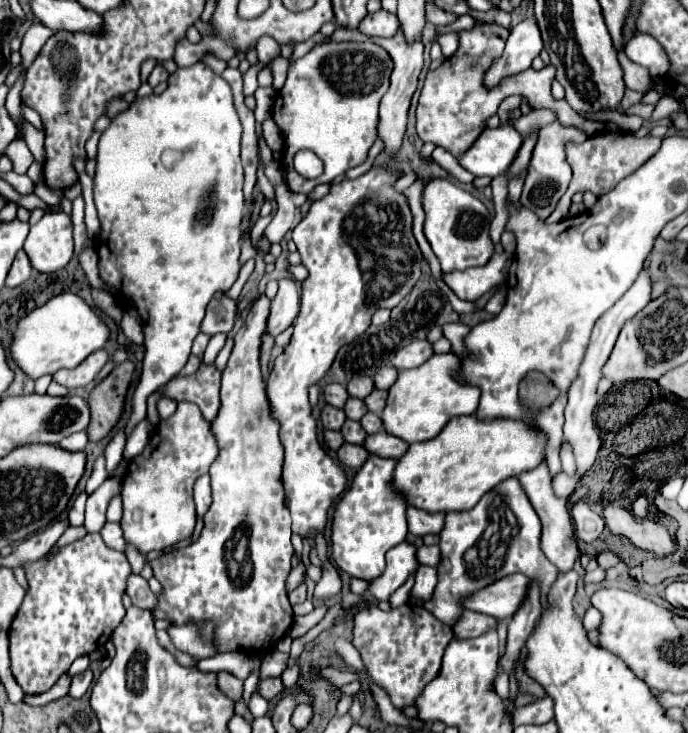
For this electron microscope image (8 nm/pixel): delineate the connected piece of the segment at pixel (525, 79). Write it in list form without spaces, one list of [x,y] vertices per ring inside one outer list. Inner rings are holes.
[[[477,20],[471,30],[459,32],[459,48],[447,60],[447,64],[441,64],[437,70],[427,72],[427,78],[421,88],[421,96],[419,96],[419,106],[417,106],[417,134],[423,142],[433,142],[435,146],[447,148],[453,156],[459,156],[461,152],[465,152],[465,148],[469,148],[469,144],[473,144],[473,140],[477,140],[477,136],[487,126],[487,118],[493,116],[499,104],[511,94],[521,94],[533,108],[555,110],[557,120],[561,124],[585,128],[589,136],[605,130],[603,122],[585,120],[567,102],[553,100],[551,96],[551,82],[555,78],[553,66],[545,66],[543,70],[527,68],[525,72],[503,78],[497,86],[487,88],[483,84],[483,78],[487,70],[491,68],[493,60],[497,60],[503,54],[507,36],[509,32],[505,28]]]

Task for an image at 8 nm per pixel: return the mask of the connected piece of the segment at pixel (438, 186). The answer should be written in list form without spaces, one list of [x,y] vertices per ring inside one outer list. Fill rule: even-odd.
[[[433,178],[423,190],[423,212],[425,212],[425,238],[429,240],[435,256],[441,262],[443,272],[465,270],[471,266],[483,266],[493,256],[493,244],[489,240],[491,216],[483,202],[469,192],[461,190],[447,178]],[[447,202],[447,204],[445,204]]]

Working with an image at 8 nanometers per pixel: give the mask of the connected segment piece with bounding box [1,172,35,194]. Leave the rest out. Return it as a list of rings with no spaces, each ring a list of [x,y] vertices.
[[[7,172],[7,174],[3,174],[1,180],[9,182],[19,194],[31,194],[31,192],[33,192],[33,186],[35,186],[35,184],[31,182],[29,176],[17,176],[15,172]]]

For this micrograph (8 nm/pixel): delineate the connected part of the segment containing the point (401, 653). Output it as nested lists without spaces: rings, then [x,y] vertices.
[[[403,604],[389,612],[377,606],[363,608],[353,624],[353,646],[359,650],[367,674],[389,692],[395,708],[413,706],[423,688],[439,674],[443,650],[453,638],[453,630],[441,624],[423,606],[411,604]]]

